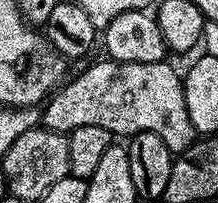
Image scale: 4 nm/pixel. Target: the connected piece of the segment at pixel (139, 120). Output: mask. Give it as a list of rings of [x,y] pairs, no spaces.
[[[104,61],[93,63],[86,71],[57,88],[49,96],[41,111],[41,123],[47,131],[68,133],[83,125],[99,125],[99,129],[107,129],[110,136],[125,135],[132,137],[139,133],[155,133],[174,153],[184,153],[198,138],[197,130],[191,125],[191,117],[187,117],[187,101],[185,100],[185,84],[182,76],[169,61],[157,64],[135,64]]]

